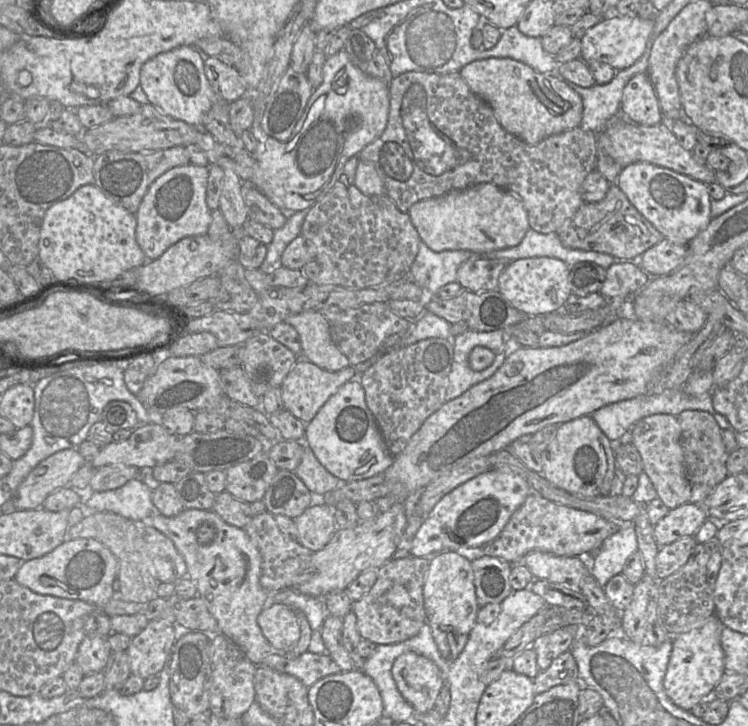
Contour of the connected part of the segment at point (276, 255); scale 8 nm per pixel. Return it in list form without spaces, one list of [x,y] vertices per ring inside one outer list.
[[[307,211],[288,213],[286,223],[281,228],[273,230],[273,239],[267,245],[266,257],[258,269],[269,274],[281,266],[281,255],[289,243],[300,235]]]

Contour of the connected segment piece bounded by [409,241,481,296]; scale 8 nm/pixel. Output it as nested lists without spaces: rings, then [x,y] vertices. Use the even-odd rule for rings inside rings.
[[[420,241],[418,253],[409,271],[409,278],[418,284],[427,296],[437,296],[446,284],[457,280],[460,265],[474,256],[481,256],[468,250],[432,251]]]

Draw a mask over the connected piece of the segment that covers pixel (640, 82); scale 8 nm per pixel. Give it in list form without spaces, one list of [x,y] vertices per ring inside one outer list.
[[[647,74],[633,76],[623,89],[621,116],[644,126],[654,126],[664,121],[653,85]]]

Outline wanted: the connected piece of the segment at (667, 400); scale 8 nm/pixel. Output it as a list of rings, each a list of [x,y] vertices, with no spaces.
[[[663,389],[660,393],[653,393],[652,395],[638,396],[632,399],[619,401],[613,404],[604,406],[590,416],[607,436],[612,443],[620,443],[620,439],[641,419],[655,414],[677,416],[683,411],[701,411],[710,414],[721,430],[732,429],[728,420],[717,413],[712,407],[712,400],[709,395],[700,397],[688,396],[682,389]]]

